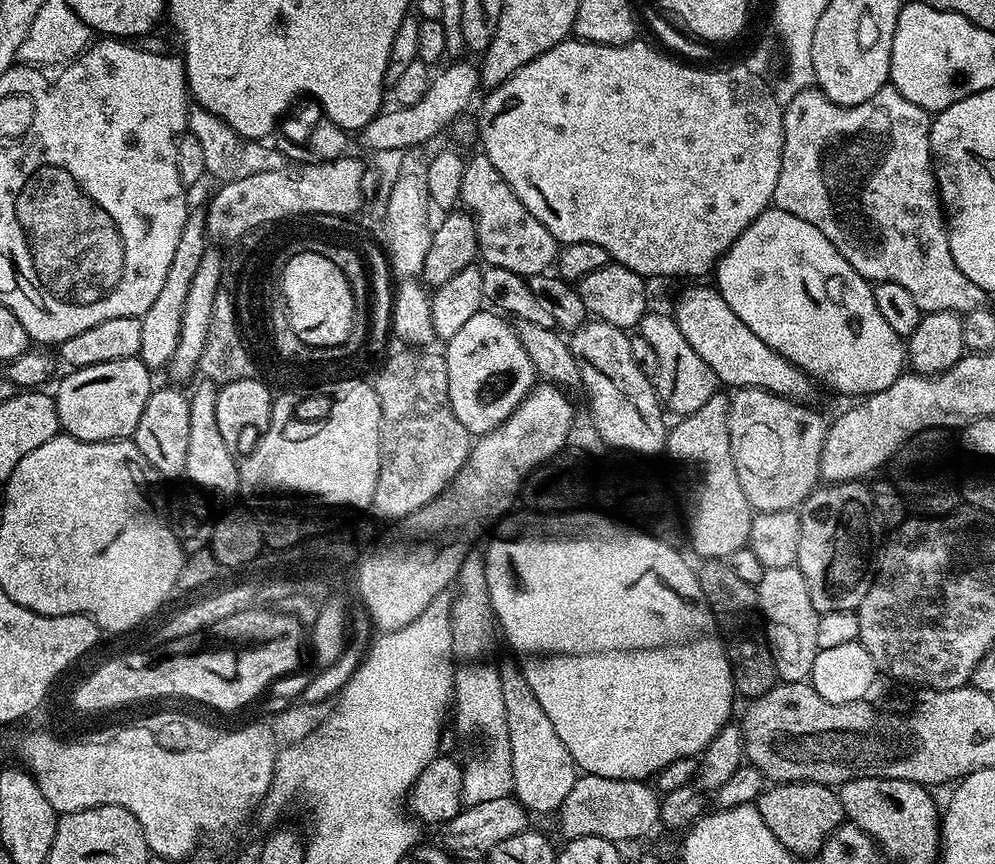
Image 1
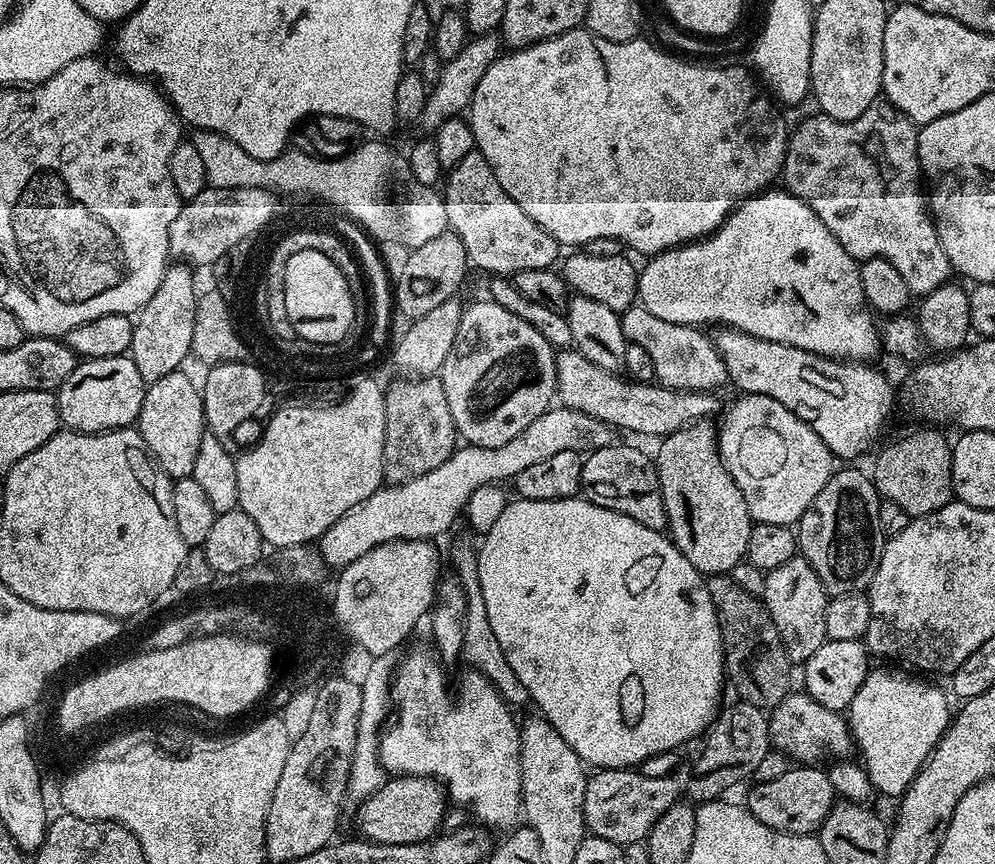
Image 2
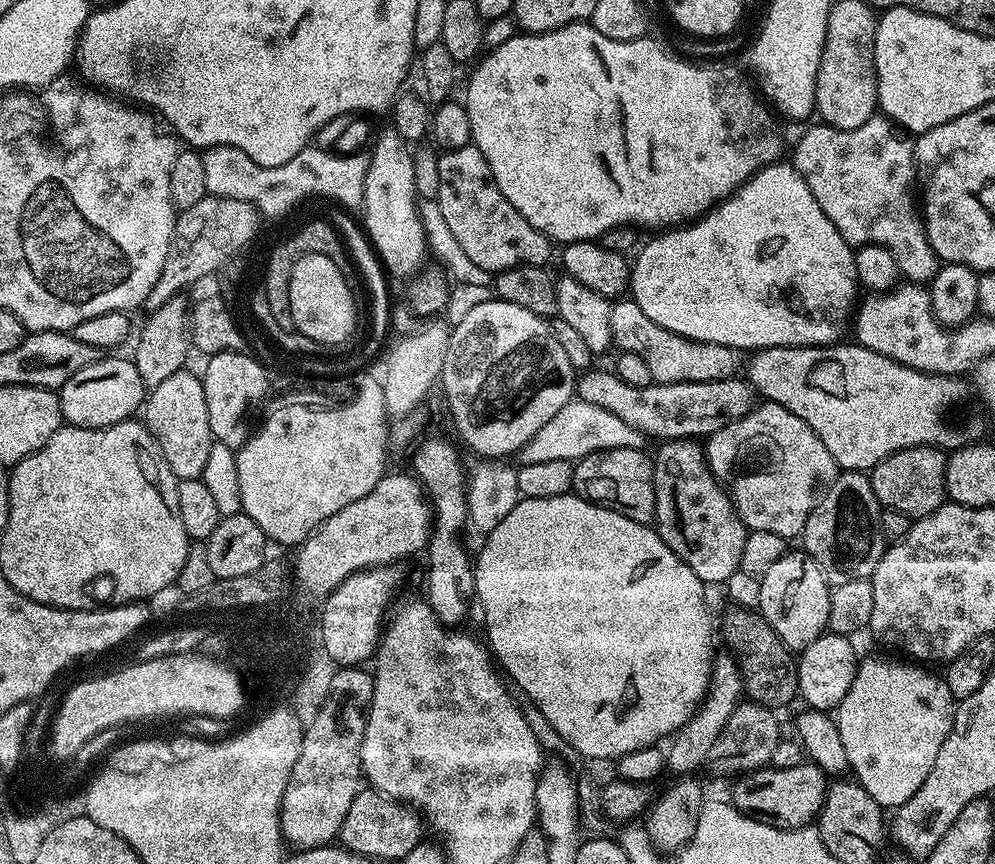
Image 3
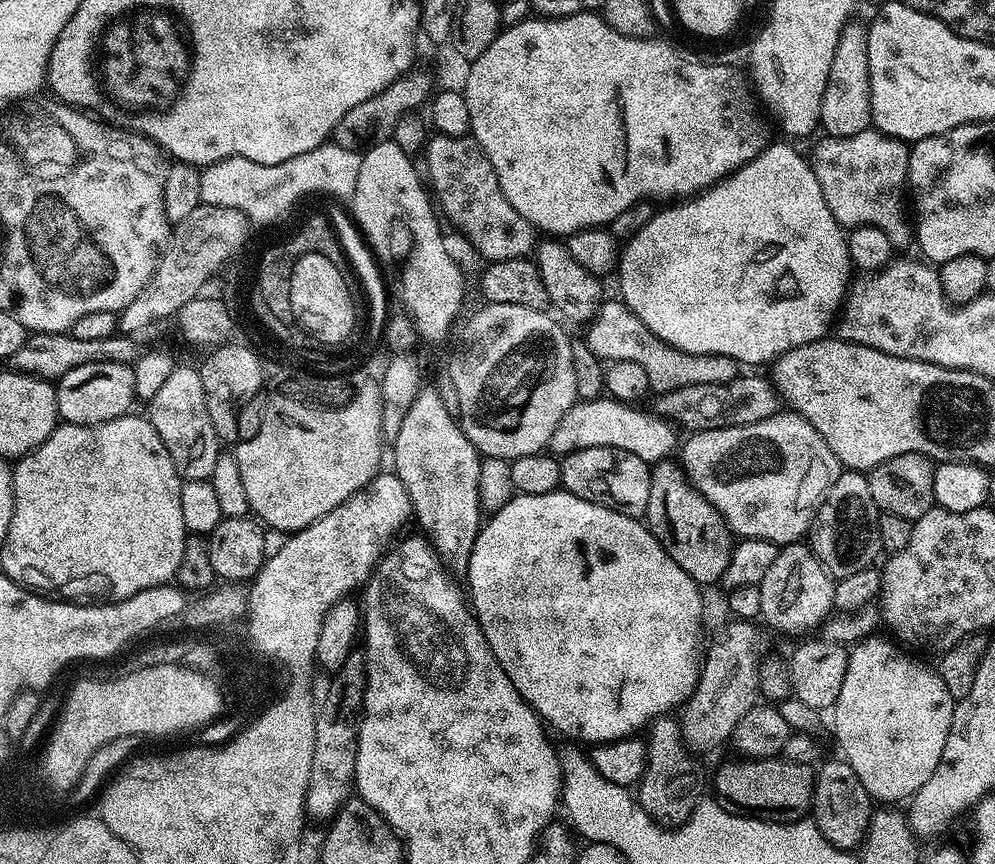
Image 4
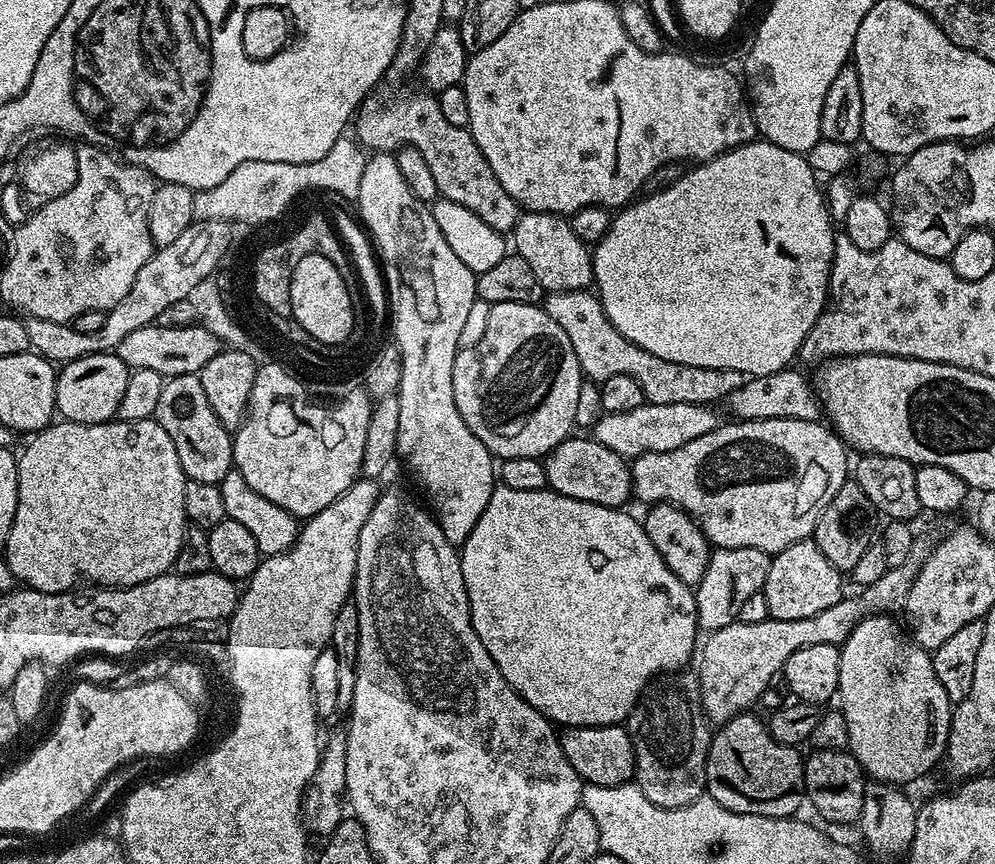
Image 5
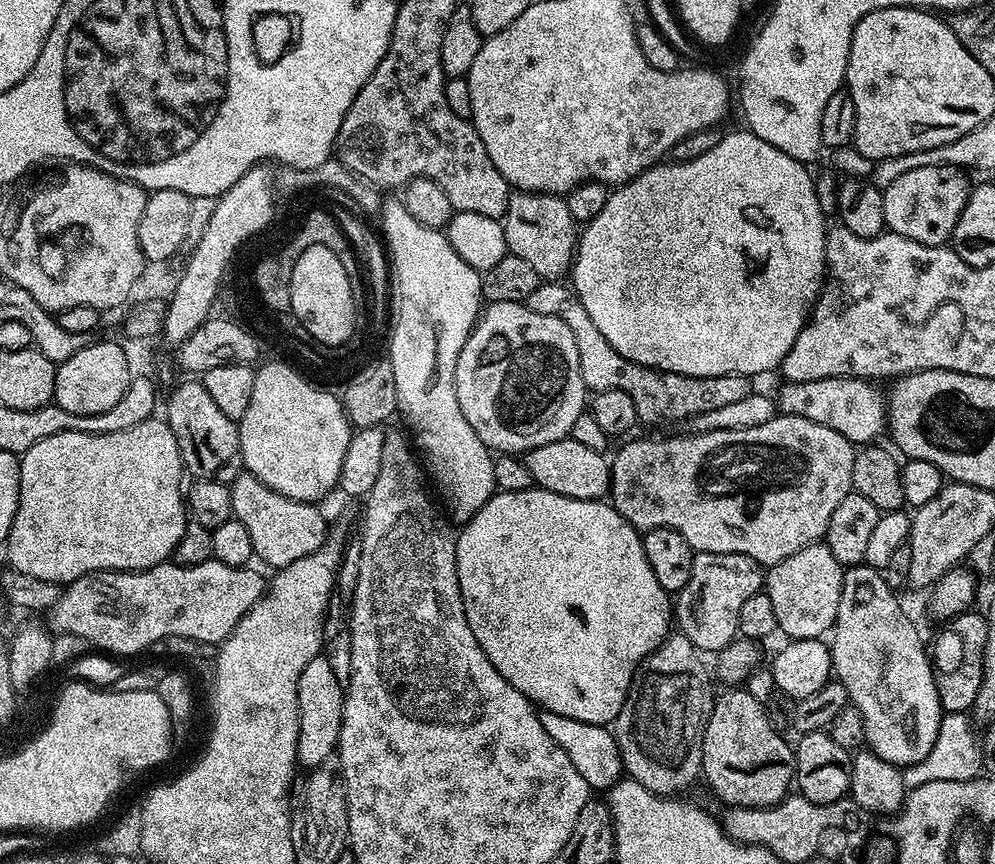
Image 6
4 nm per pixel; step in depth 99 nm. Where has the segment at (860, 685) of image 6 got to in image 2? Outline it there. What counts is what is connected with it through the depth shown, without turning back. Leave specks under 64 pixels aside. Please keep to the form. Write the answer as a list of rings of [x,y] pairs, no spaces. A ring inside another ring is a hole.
[[[880,668],[877,670],[869,671],[868,677],[862,682],[862,686],[858,686],[858,694],[854,694],[852,699],[852,704],[846,710],[846,719],[848,721],[848,727],[852,729],[852,738],[855,747],[858,749],[858,756],[860,752],[859,759],[862,761],[862,767],[867,772],[870,783],[873,789],[877,793],[881,792],[884,796],[893,796],[893,798],[899,798],[904,795],[904,791],[909,788],[912,784],[912,779],[915,778],[919,773],[920,769],[923,768],[925,762],[928,761],[929,756],[931,756],[932,751],[936,748],[936,743],[941,740],[944,736],[944,731],[948,729],[950,723],[950,711],[948,712],[948,700],[950,701],[950,696],[947,691],[944,692],[936,684],[927,684],[927,679],[921,678],[916,674],[909,674],[904,670],[896,670],[900,672],[887,672],[886,669]]]

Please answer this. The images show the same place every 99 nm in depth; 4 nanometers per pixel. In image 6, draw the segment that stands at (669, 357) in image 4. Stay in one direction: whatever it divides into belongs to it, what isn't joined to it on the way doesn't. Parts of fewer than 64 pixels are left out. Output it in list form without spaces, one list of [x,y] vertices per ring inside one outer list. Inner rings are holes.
[[[541,282],[538,290],[530,294],[526,301],[530,310],[538,314],[546,314],[566,322],[570,334],[574,334],[574,346],[578,346],[578,362],[585,389],[593,393],[602,390],[626,390],[630,398],[634,398],[636,419],[643,424],[672,424],[675,420],[691,421],[698,414],[707,414],[710,410],[719,410],[722,406],[730,406],[746,398],[754,391],[754,384],[747,376],[739,374],[722,374],[721,376],[687,376],[662,372],[658,368],[647,368],[638,362],[630,362],[622,358],[602,338],[598,326],[590,322],[590,314],[582,306],[576,293],[564,282]]]

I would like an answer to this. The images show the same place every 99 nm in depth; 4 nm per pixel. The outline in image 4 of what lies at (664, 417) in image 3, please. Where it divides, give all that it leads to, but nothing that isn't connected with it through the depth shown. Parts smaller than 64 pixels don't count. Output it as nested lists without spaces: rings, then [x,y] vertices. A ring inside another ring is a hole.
[[[741,374],[730,382],[714,386],[684,386],[682,390],[665,392],[659,397],[659,411],[665,417],[675,418],[689,433],[718,430],[730,426],[750,426],[762,422],[775,412],[781,411],[782,401],[775,383],[764,376],[747,376]]]

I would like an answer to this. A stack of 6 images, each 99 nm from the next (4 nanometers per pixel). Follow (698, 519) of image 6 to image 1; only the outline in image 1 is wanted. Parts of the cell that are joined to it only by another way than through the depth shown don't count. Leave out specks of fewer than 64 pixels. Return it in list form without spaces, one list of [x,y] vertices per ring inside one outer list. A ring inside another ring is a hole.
[[[741,388],[731,397],[731,402],[730,450],[738,470],[738,482],[742,482],[742,490],[746,490],[750,506],[756,512],[790,512],[799,509],[821,479],[820,459],[824,449],[824,435],[828,432],[826,420],[814,409],[807,408],[807,403],[790,400],[787,396],[779,396],[764,388]]]

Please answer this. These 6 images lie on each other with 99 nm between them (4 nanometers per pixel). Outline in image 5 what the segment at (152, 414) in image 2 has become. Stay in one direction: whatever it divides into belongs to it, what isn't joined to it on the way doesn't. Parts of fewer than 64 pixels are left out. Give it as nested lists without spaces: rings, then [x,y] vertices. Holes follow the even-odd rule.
[[[182,374],[167,377],[162,386],[162,395],[158,398],[158,410],[154,418],[162,426],[162,430],[170,434],[170,442],[174,442],[174,450],[178,450],[178,462],[182,462],[182,470],[188,480],[220,485],[222,478],[226,478],[226,474],[233,471],[233,433],[227,432],[222,422],[218,422],[214,409],[210,407],[210,401],[206,399],[206,393],[202,391],[199,375]]]

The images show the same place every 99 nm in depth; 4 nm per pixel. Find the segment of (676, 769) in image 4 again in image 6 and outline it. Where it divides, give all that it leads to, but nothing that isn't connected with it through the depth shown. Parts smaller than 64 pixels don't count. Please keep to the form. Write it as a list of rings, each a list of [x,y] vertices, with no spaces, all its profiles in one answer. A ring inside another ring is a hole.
[[[669,634],[636,668],[622,702],[622,710],[611,725],[618,750],[622,754],[625,773],[657,796],[675,797],[702,776],[702,738],[712,713],[714,691],[709,665],[707,668],[700,659],[701,653],[692,645],[690,638],[682,634]]]

